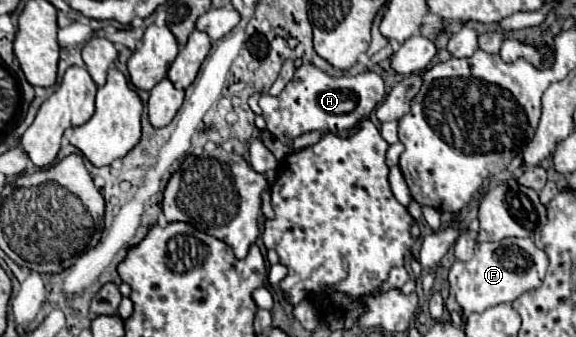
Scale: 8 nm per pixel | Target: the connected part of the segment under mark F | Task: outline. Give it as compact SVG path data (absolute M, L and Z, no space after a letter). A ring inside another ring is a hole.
M501 239L495 243L477 243L471 261L455 261L449 269L449 285L463 311L485 311L499 303L511 303L521 293L537 289L543 283L549 259L535 247L533 239Z

